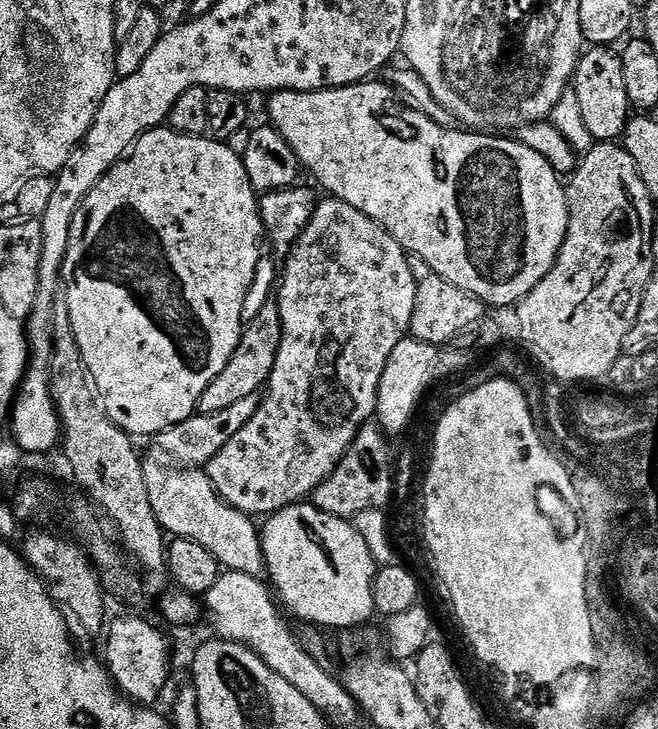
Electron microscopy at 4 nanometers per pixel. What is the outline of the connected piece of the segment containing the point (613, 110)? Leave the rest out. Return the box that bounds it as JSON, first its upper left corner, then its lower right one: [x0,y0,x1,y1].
[574,46,630,141]

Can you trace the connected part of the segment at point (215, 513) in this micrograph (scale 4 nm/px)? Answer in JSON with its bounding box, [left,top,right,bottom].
[144,464,266,577]

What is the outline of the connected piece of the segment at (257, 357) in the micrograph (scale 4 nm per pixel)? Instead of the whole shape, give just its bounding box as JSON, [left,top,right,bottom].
[199,303,281,415]

